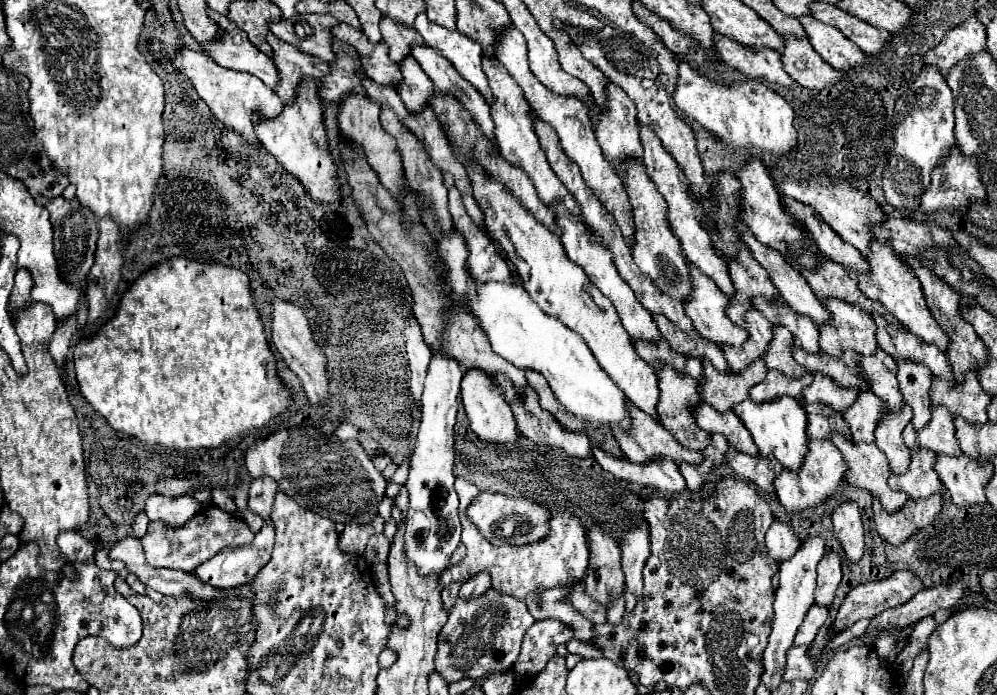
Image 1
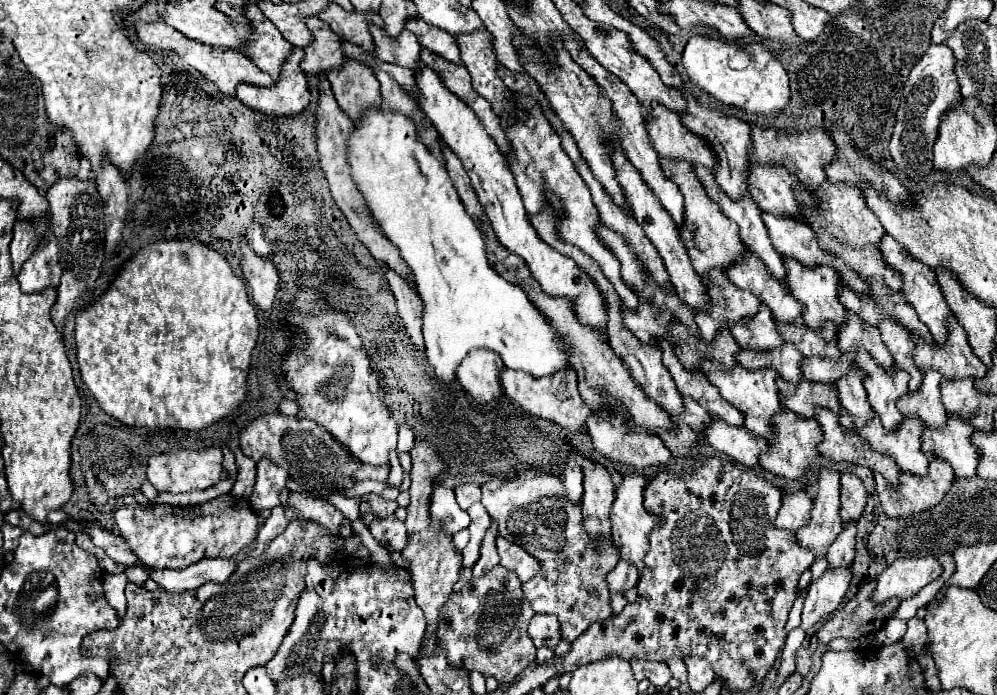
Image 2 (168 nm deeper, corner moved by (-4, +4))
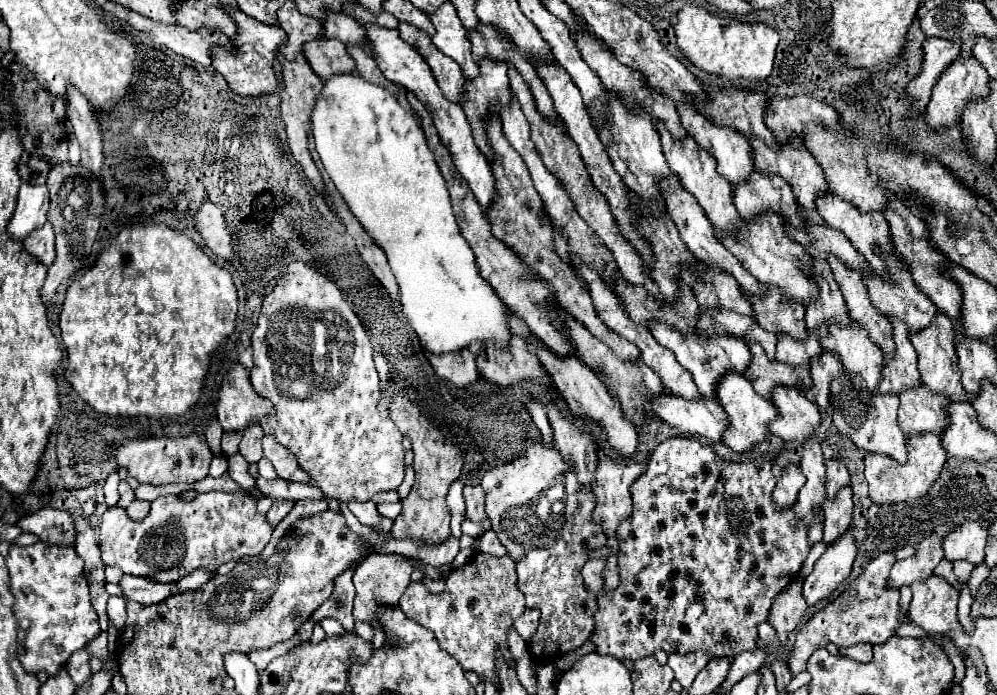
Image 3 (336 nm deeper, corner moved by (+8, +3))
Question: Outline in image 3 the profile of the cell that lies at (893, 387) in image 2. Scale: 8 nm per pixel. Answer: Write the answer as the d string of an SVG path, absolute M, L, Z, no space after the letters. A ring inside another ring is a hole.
M854 323L852 327L830 325L830 335L822 339L824 349L840 355L842 363L852 375L858 375L868 385L870 393L878 391L880 375L884 371L884 353L868 339L868 333Z

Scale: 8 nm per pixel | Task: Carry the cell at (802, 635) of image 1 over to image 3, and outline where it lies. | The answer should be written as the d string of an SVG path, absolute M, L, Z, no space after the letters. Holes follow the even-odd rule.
M850 531L828 545L826 553L816 561L814 571L804 579L804 599L808 607L828 599L838 589L838 585L850 577L854 557L856 545Z

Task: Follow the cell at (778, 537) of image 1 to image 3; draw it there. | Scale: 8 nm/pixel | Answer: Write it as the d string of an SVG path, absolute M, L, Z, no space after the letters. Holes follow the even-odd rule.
M794 465L788 467L782 473L782 479L776 483L776 487L772 491L772 501L774 501L776 511L784 511L790 505L794 505L794 501L798 497L798 491L802 489L804 483L806 483L806 477L802 475L802 471Z

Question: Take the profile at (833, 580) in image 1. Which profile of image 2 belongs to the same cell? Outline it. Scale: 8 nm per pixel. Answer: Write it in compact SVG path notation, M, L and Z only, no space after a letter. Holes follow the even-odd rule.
M848 522L844 530L836 536L836 540L828 548L828 562L832 568L850 566L854 560L854 544L856 544L856 522Z

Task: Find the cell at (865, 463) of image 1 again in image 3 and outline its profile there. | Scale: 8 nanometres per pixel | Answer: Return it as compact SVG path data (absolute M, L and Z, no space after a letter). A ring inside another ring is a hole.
M776 387L772 393L772 403L778 409L780 419L770 423L774 435L784 441L804 445L820 429L820 411L794 387Z

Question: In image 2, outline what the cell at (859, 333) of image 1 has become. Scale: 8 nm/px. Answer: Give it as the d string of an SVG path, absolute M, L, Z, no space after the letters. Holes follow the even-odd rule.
M784 258L784 268L786 268L786 278L784 278L784 284L788 288L788 292L804 306L804 312L802 312L802 318L804 318L804 324L806 326L820 326L820 322L826 322L826 320L832 320L832 322L844 322L844 306L840 304L838 300L838 292L836 292L836 286L838 286L838 274L834 268L830 266L814 266L814 268L808 268L808 266L802 266L798 260L794 258Z

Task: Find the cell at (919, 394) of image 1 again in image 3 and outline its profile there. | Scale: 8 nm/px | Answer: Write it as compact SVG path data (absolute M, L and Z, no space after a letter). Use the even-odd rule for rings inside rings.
M828 257L830 269L834 273L834 281L838 283L846 305L848 305L848 313L852 317L852 321L860 323L866 331L868 337L872 339L872 343L876 343L886 357L892 357L892 323L880 315L876 311L876 307L872 307L872 301L868 297L868 287L862 283L860 275L852 273L846 269L846 265L836 259L836 257Z

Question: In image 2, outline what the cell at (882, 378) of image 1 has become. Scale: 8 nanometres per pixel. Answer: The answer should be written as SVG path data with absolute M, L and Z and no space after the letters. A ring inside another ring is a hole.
M846 310L846 320L838 326L838 346L840 350L850 350L850 348L866 348L876 362L880 362L880 366L892 368L892 356L888 354L888 350L884 350L882 342L880 342L880 332L876 326L866 324L862 318L858 318L856 314L852 314L850 310Z

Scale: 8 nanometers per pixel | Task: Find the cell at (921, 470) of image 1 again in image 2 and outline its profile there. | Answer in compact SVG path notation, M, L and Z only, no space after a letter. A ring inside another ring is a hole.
M874 414L858 434L868 440L872 448L888 454L896 460L898 468L916 476L924 476L928 468L928 456L922 454L920 434L924 430L924 422L918 416L904 416L896 430L886 430Z

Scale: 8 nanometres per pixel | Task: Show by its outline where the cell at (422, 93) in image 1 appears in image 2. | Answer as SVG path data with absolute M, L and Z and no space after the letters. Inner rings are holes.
M372 22L368 24L368 30L374 38L376 56L380 60L390 62L390 64L398 64L398 66L408 66L410 70L416 70L416 64L420 60L420 44L412 32L408 32L404 28L396 38L392 38L390 34L380 30L380 26L376 26Z

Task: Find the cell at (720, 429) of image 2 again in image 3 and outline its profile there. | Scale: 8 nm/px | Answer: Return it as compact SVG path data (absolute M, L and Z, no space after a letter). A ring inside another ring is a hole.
M666 391L664 395L652 399L652 411L682 435L688 433L712 445L722 443L724 431L728 429L728 417L724 415L720 403L706 397L688 401Z

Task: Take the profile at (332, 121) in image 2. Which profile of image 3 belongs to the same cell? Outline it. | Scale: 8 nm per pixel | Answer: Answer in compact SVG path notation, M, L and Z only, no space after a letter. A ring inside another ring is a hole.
M298 55L294 61L286 61L282 65L284 69L284 89L280 91L282 95L282 117L284 117L284 123L286 123L286 131L288 131L288 145L290 145L290 151L294 155L294 159L302 165L304 173L308 175L310 183L316 187L316 191L320 191L322 197L326 197L326 189L324 189L324 181L322 181L322 175L310 155L310 137L308 137L308 131L310 131L310 115L312 115L312 107L316 103L316 97L320 97L320 87L322 87L322 79L314 75L310 63L304 59L304 55Z

